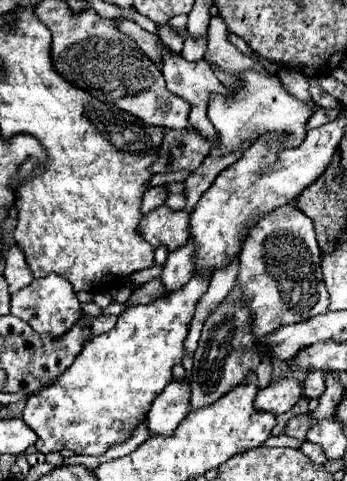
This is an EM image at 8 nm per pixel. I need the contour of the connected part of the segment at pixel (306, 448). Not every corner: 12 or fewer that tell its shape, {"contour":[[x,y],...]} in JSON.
{"contour":[[303,442],[299,450],[313,462],[325,464],[325,454],[317,444]]}

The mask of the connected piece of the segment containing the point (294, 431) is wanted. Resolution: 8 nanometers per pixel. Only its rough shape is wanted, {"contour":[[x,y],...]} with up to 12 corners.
{"contour":[[311,414],[293,416],[285,434],[305,440],[305,432],[311,428]]}

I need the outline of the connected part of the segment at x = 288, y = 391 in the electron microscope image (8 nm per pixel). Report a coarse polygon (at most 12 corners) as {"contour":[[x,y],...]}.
{"contour":[[281,378],[255,398],[259,412],[289,412],[301,396],[293,378]]}

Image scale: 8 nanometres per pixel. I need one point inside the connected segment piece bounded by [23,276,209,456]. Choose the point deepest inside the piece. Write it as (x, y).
(99, 401)

